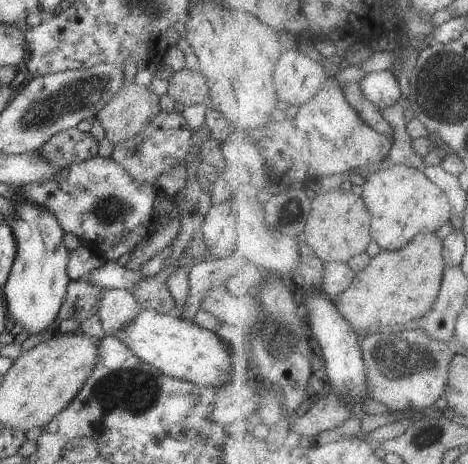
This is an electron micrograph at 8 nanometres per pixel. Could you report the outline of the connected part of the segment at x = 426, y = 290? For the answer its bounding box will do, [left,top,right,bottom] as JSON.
[337,232,448,333]

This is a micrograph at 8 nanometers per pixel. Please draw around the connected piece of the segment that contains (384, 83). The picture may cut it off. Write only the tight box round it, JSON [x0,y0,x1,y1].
[362,71,403,109]

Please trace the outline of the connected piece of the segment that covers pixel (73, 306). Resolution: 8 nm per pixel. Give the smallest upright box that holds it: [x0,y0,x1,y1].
[57,279,106,323]

